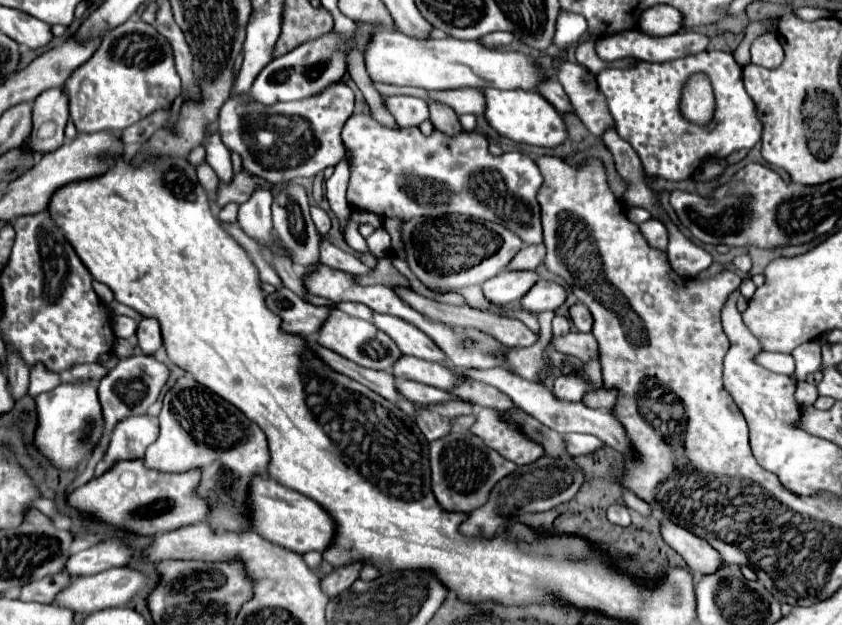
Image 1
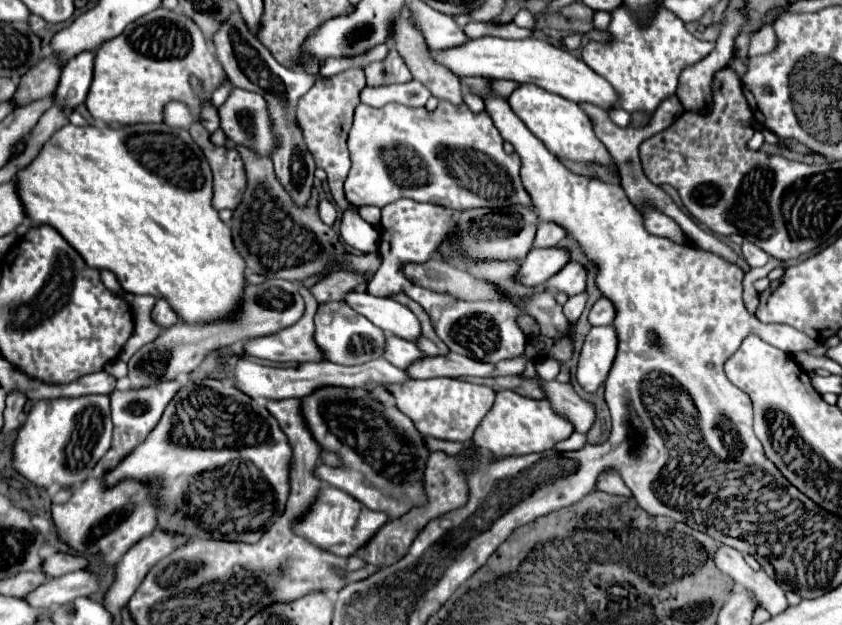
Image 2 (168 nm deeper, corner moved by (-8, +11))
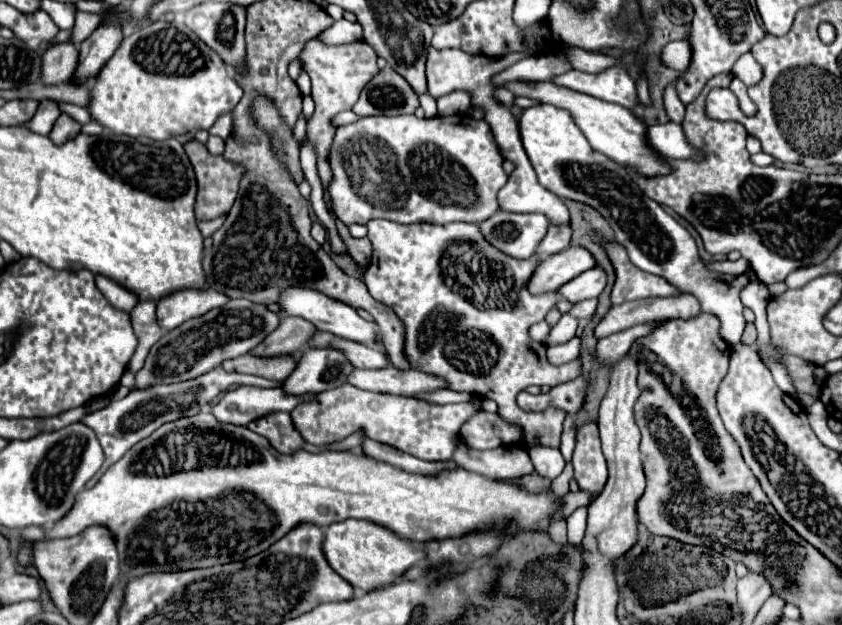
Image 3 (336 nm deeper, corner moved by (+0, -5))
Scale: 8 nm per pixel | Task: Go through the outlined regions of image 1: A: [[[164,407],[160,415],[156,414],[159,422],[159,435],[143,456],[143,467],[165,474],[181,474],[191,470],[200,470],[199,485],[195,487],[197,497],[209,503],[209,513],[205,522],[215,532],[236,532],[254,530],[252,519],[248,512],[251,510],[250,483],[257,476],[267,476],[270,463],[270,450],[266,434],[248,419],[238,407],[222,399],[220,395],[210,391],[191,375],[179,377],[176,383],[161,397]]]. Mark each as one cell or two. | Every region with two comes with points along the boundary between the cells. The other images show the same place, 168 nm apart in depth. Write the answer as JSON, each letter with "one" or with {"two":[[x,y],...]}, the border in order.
{"A":"one"}

